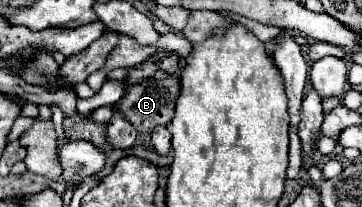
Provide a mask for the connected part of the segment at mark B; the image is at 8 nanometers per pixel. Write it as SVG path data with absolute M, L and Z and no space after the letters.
M156 73L148 85L132 85L132 89L126 87L118 109L138 133L152 133L154 127L168 125L172 121L178 93L180 79L176 75Z

